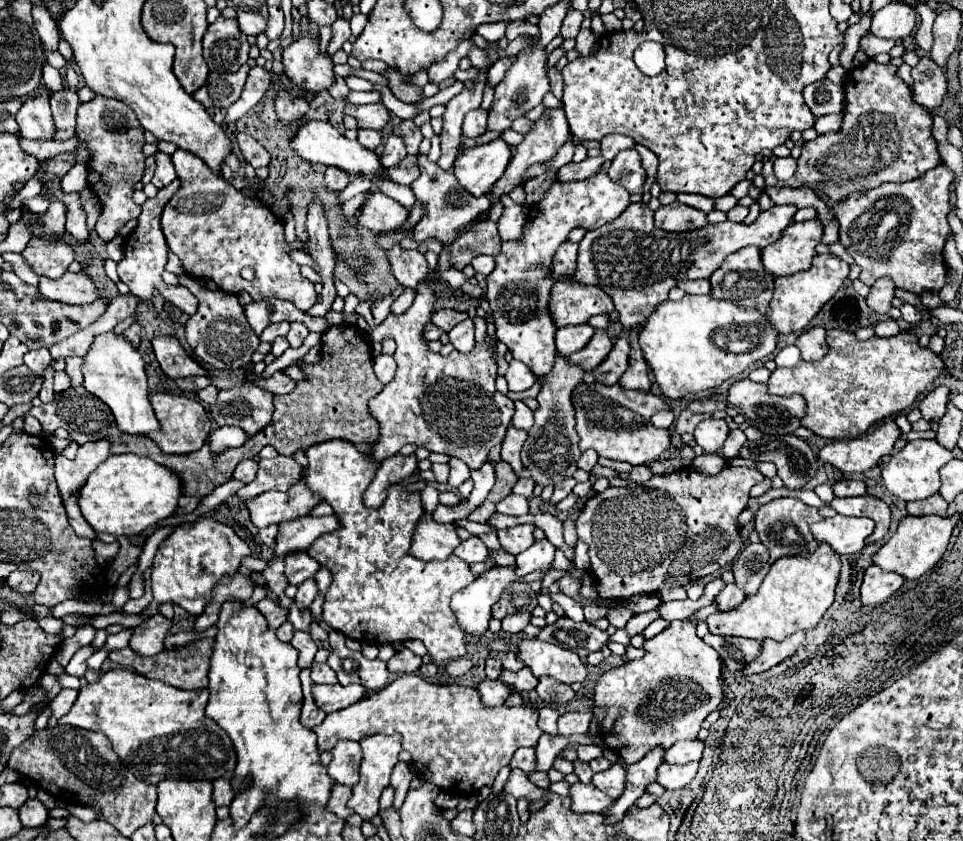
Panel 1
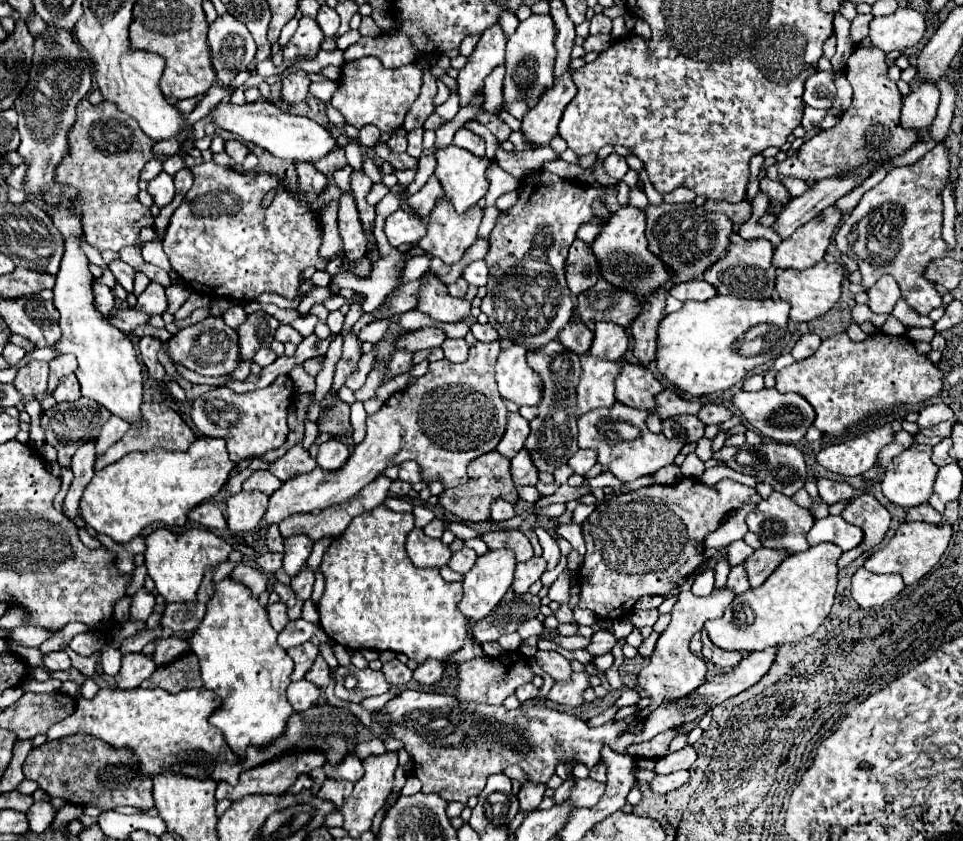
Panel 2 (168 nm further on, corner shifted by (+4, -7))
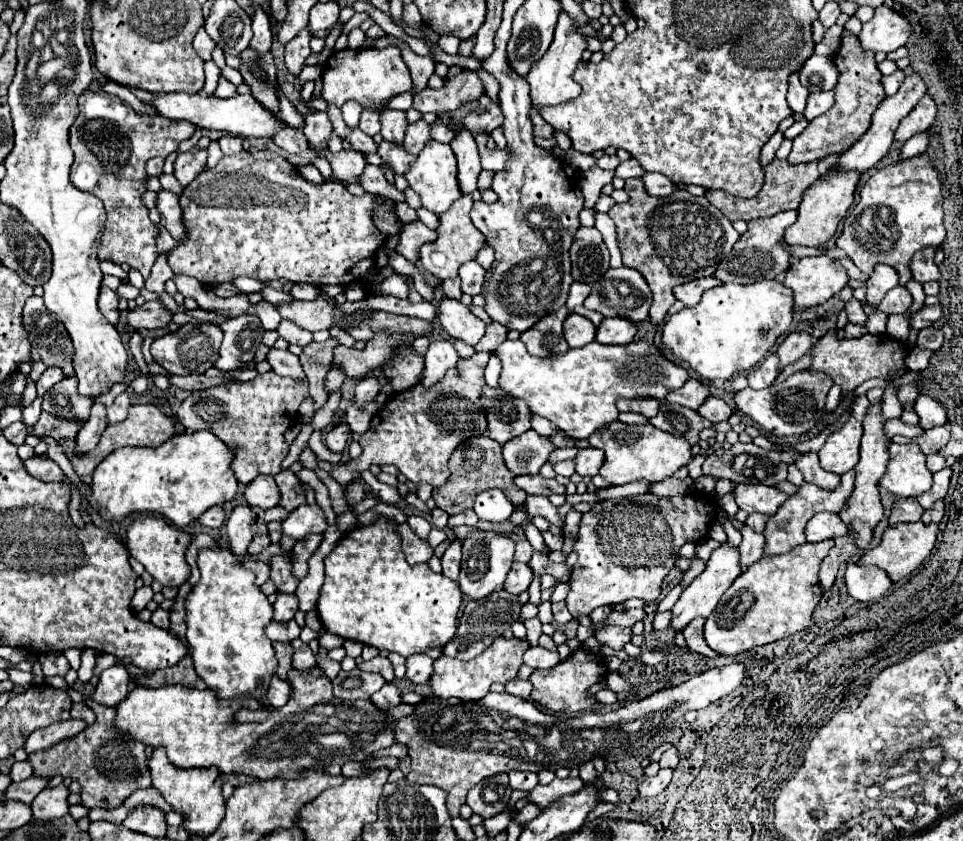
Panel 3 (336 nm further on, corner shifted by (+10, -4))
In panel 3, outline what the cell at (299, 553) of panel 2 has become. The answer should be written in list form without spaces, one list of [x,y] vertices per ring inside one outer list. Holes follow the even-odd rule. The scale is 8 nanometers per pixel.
[[[301,505],[289,513],[289,517],[283,521],[283,535],[289,535],[291,539],[299,541],[309,533],[325,531],[325,515],[319,509],[319,505]]]

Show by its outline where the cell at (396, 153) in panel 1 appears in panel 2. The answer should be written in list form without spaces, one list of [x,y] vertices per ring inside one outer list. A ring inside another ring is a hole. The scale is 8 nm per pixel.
[[[405,128],[395,130],[395,132],[391,134],[391,140],[387,142],[387,146],[389,146],[391,150],[395,150],[395,152],[405,152],[405,148],[407,148],[407,132],[405,132]]]

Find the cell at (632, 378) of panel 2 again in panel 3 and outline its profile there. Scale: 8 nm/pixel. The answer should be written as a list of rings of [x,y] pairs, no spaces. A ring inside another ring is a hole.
[[[635,397],[635,399],[617,399],[619,411],[635,411],[643,413],[645,417],[653,417],[659,411],[659,401],[653,397]]]

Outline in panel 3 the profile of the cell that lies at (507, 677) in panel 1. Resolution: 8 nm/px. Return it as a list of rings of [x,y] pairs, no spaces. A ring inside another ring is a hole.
[[[513,679],[505,685],[505,691],[509,695],[515,695],[515,697],[523,697],[523,699],[529,699],[529,693],[531,693],[531,683],[529,681],[521,681],[521,679]]]

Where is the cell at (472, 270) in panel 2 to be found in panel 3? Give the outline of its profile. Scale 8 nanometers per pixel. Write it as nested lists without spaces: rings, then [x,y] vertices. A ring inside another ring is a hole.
[[[475,259],[469,261],[469,263],[463,263],[461,269],[459,269],[459,279],[461,279],[463,293],[469,293],[469,295],[481,293],[483,275],[485,275],[485,269]]]

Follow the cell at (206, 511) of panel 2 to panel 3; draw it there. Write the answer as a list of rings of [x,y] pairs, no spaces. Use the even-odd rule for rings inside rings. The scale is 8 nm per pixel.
[[[213,505],[213,507],[209,507],[209,509],[205,511],[205,515],[199,517],[199,523],[201,523],[201,525],[205,525],[205,527],[213,527],[213,529],[221,527],[223,521],[225,521],[225,511],[221,509],[221,505]]]

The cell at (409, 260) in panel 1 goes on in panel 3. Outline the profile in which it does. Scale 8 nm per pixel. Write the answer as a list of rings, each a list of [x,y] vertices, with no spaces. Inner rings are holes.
[[[443,297],[437,309],[437,317],[441,327],[453,337],[463,339],[469,345],[477,345],[485,333],[485,323],[475,317],[461,301]]]

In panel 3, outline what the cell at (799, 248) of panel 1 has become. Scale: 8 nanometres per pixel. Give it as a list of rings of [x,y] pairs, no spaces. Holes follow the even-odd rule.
[[[837,171],[837,173],[825,173],[817,179],[817,183],[813,183],[805,195],[803,201],[797,209],[797,221],[785,229],[785,241],[789,245],[805,245],[805,247],[823,247],[837,231],[839,221],[845,217],[847,209],[853,203],[853,193],[855,193],[855,185],[859,181],[859,173],[849,171]]]

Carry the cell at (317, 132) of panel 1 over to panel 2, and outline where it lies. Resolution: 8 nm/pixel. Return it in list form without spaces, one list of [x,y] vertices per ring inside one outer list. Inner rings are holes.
[[[255,100],[251,104],[241,104],[241,106],[233,104],[233,102],[227,102],[227,104],[221,102],[209,112],[209,116],[217,128],[233,132],[241,140],[257,144],[257,146],[265,148],[267,152],[271,152],[273,156],[285,158],[291,162],[297,162],[297,160],[309,160],[309,162],[313,160],[315,162],[337,146],[337,142],[329,136],[329,132],[323,126],[319,126],[317,122],[303,118],[303,116],[295,116],[295,114],[281,110],[265,100]]]

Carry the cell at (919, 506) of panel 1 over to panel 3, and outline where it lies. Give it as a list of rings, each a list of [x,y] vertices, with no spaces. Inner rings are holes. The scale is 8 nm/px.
[[[897,499],[893,503],[893,509],[891,509],[891,517],[889,517],[889,525],[897,525],[897,523],[903,523],[903,521],[919,521],[923,517],[925,509],[917,503],[917,499]]]

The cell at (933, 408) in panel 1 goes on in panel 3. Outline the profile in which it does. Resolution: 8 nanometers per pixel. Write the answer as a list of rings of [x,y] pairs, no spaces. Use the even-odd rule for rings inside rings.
[[[919,395],[917,401],[915,401],[915,411],[919,415],[919,425],[923,429],[933,429],[937,425],[945,425],[947,423],[945,409],[937,401],[933,401],[931,397]]]

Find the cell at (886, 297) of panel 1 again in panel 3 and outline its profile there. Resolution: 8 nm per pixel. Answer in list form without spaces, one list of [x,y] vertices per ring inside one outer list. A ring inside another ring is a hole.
[[[877,265],[873,275],[867,279],[867,295],[865,295],[865,303],[871,307],[877,307],[881,303],[881,299],[885,297],[885,293],[893,287],[899,285],[897,281],[897,273],[893,271],[893,267],[889,265]]]

